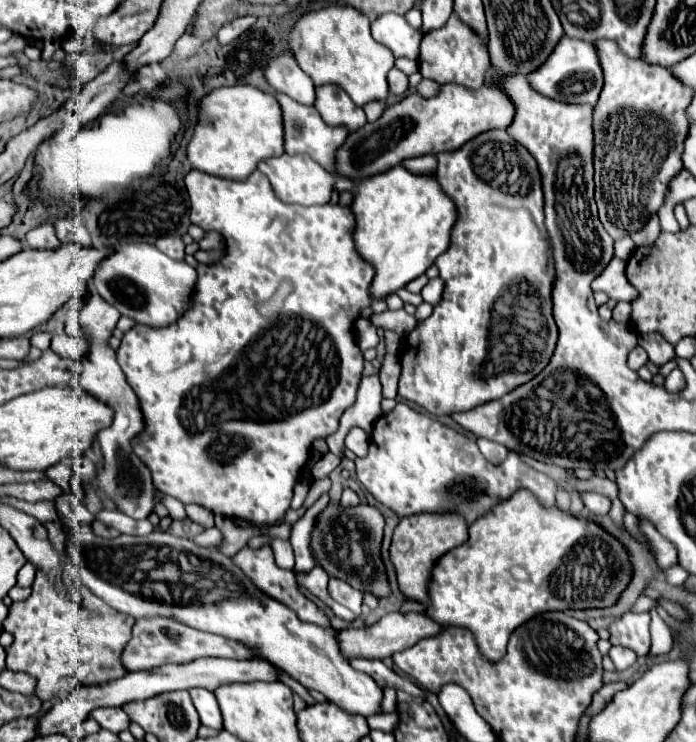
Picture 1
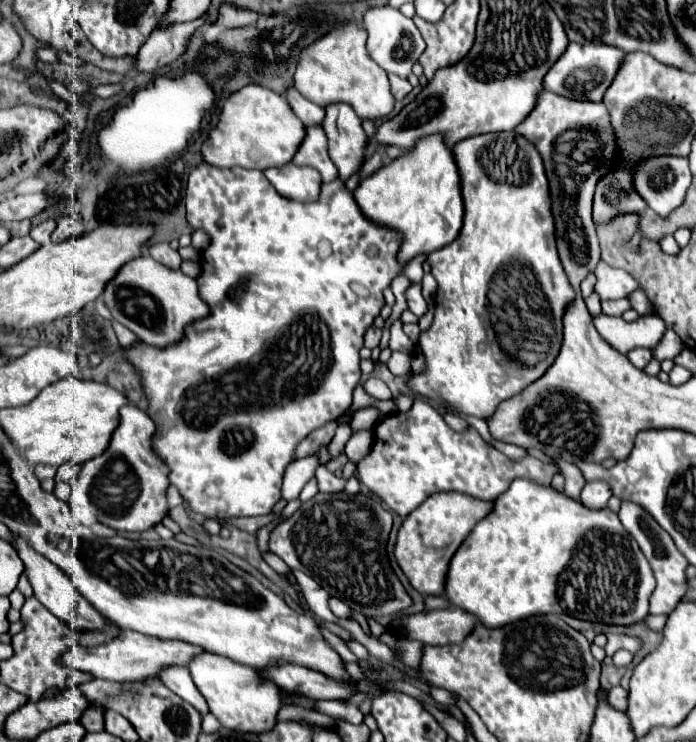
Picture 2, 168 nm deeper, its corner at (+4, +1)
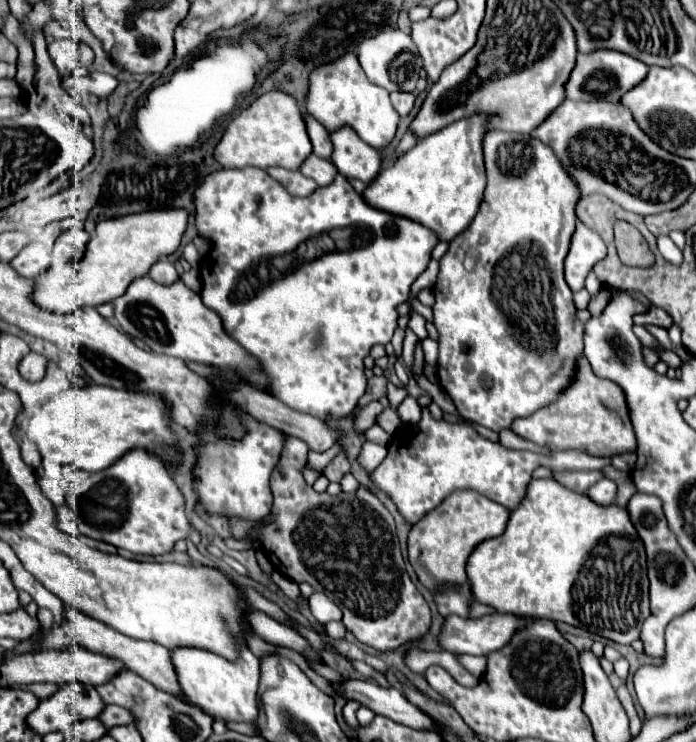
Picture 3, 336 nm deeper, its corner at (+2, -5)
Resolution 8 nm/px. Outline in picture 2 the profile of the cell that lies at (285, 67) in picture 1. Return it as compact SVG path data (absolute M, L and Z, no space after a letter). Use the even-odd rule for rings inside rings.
M290 86L284 94L290 108L296 112L296 116L308 126L308 124L320 124L324 118L324 110L312 102L308 102L294 86Z

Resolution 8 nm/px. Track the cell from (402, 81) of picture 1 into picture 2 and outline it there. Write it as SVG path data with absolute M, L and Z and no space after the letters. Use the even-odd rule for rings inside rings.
M388 74L388 78L390 78L390 86L392 86L392 96L396 100L402 100L412 90L412 86L406 78L398 78L396 74Z

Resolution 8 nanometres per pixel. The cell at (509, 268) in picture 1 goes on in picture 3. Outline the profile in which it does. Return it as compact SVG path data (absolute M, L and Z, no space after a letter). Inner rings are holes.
M504 130L488 132L488 136L484 138L484 160L486 160L486 174L488 174L484 200L480 204L480 210L478 210L474 222L450 242L446 256L440 260L440 274L438 274L438 280L434 286L436 304L432 306L432 312L434 312L432 322L434 322L436 330L440 332L438 384L448 392L448 396L452 398L460 416L474 420L476 424L480 424L484 428L500 432L504 428L510 428L516 418L526 418L526 416L534 414L536 410L552 404L574 382L576 364L578 364L578 358L582 356L582 322L576 318L572 290L564 282L564 258L570 248L570 238L576 230L574 208L576 208L576 202L580 200L580 190L578 190L578 184L574 180L570 180L570 176L562 168L560 160L552 152L552 148L542 144L538 138L532 138L530 134L516 134L516 132L504 132Z

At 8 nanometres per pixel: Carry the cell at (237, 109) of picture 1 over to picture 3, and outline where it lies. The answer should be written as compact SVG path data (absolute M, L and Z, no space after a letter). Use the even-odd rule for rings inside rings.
M272 90L254 100L246 110L242 110L226 128L222 140L216 146L216 160L224 168L270 168L270 166L282 166L286 170L298 170L302 162L312 154L312 144L306 132L304 116L298 108L298 102L294 96Z

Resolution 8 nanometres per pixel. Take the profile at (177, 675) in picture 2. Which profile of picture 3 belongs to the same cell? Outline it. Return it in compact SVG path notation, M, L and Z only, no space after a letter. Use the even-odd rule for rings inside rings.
M68 606L66 614L64 614L64 622L56 624L50 632L44 634L44 642L42 644L52 648L52 650L62 650L62 648L70 648L74 644L82 644L84 648L88 648L92 652L98 652L98 654L104 654L104 656L120 660L128 670L136 672L138 676L142 676L144 680L152 682L156 688L162 688L168 694L180 694L182 692L178 688L176 680L174 680L174 668L170 664L170 650L168 648L164 648L160 644L154 644L154 642L132 640L130 636L124 636L124 634L116 632L114 628L110 628L110 626L106 626L106 624L94 620L94 618L88 618L86 614L78 612L72 606Z

